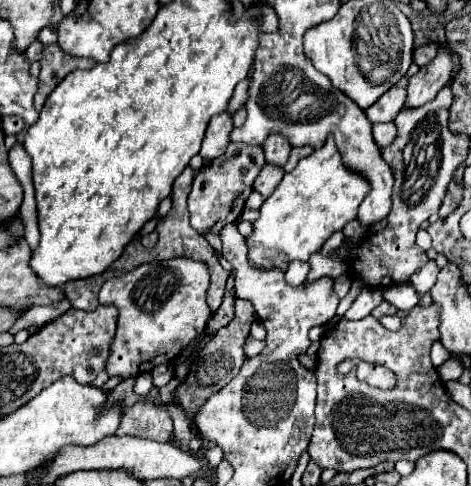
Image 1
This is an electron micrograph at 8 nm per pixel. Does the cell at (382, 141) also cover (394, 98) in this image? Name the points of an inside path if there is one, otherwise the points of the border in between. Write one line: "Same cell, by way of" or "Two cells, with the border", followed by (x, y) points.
Two cells, with the border (373, 125), (388, 122), (394, 123)

